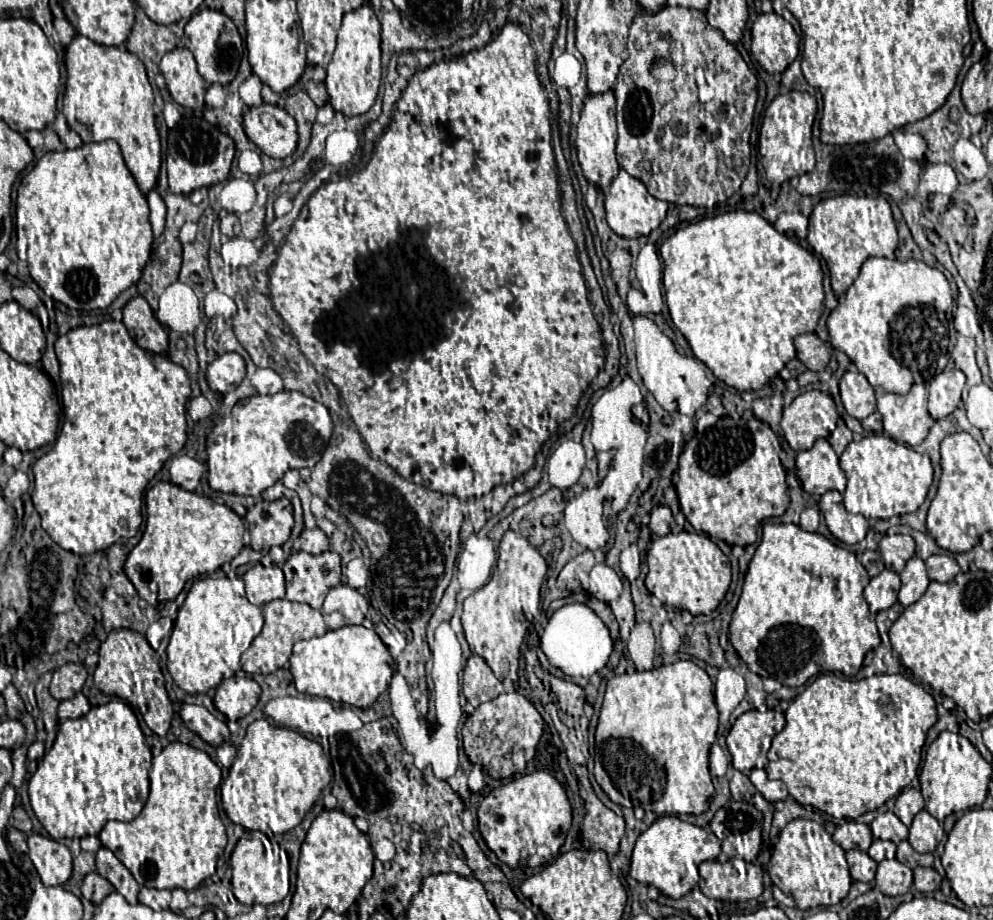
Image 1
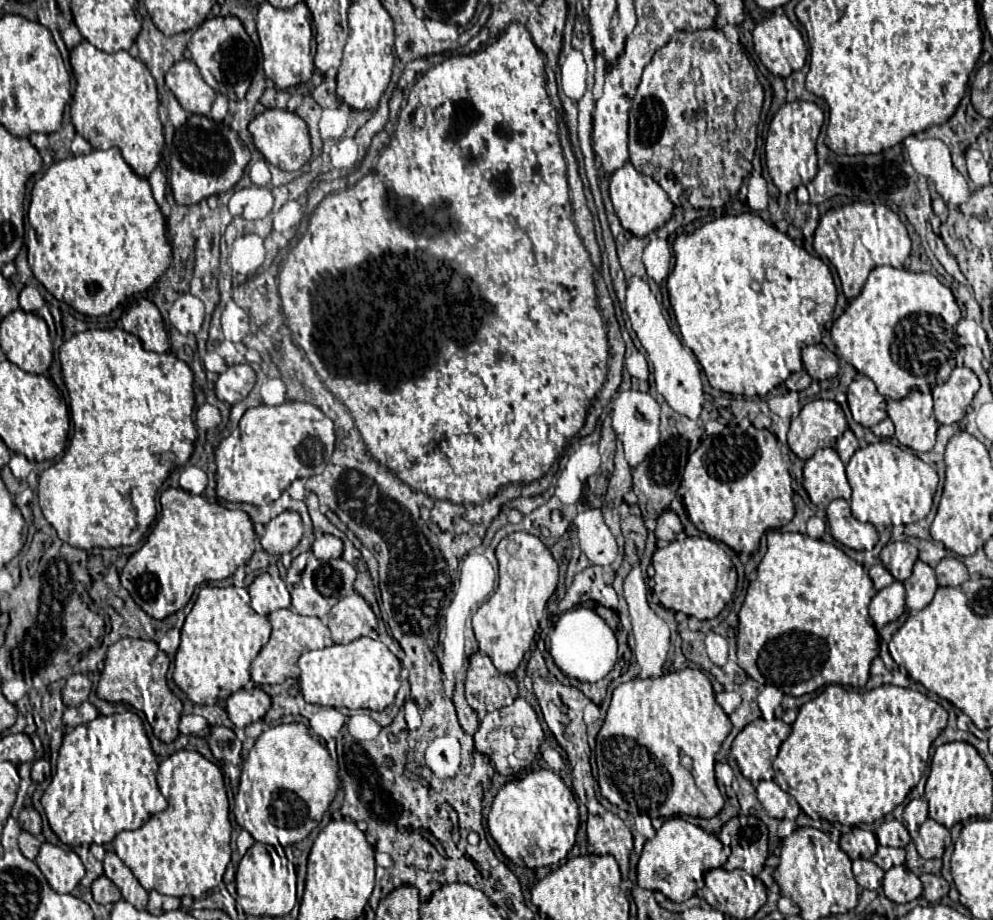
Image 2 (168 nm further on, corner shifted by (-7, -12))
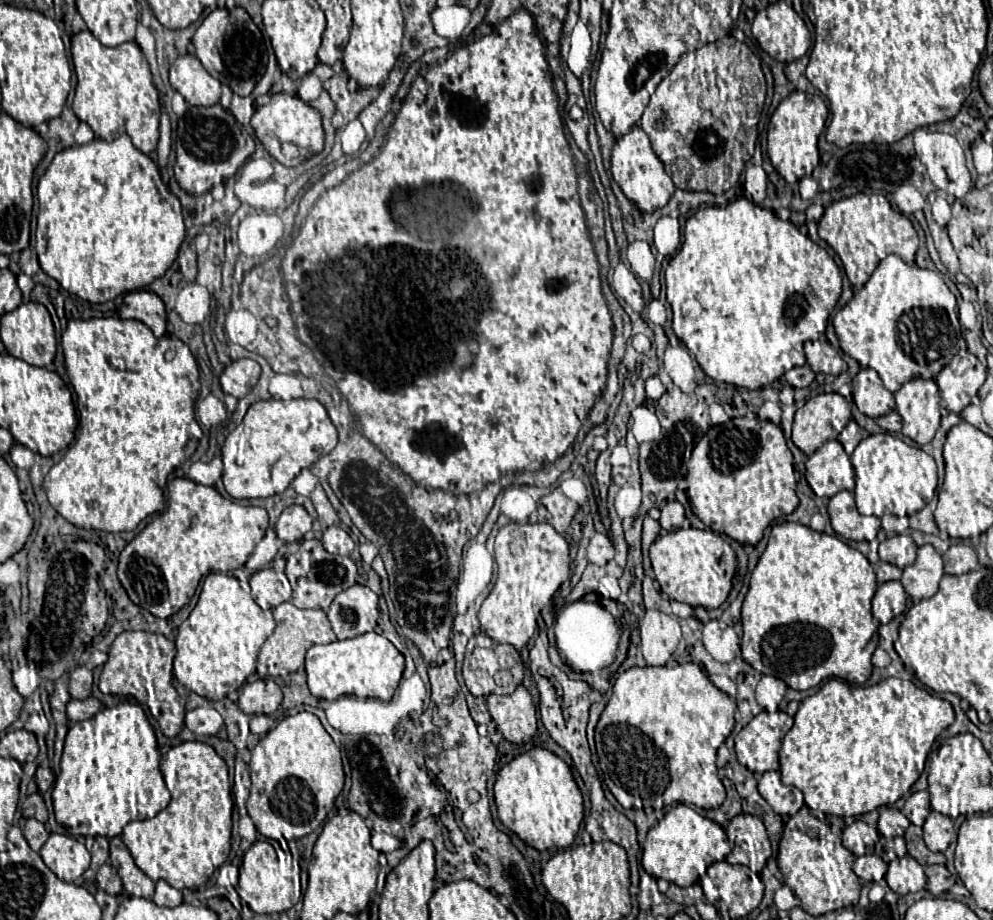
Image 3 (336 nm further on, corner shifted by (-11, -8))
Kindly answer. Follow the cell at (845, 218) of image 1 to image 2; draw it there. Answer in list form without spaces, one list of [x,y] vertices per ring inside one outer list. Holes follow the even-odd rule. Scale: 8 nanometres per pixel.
[[[857,201],[829,209],[821,217],[813,247],[819,257],[827,257],[835,265],[845,297],[855,299],[861,293],[871,269],[877,265],[903,267],[911,253],[911,239],[901,219],[887,205]]]

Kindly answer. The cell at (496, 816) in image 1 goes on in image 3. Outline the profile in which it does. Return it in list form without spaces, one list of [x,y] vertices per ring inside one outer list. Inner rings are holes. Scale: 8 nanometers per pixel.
[[[533,747],[509,761],[497,773],[493,793],[499,821],[529,847],[537,851],[569,849],[575,841],[583,821],[583,797],[571,769],[551,751]]]

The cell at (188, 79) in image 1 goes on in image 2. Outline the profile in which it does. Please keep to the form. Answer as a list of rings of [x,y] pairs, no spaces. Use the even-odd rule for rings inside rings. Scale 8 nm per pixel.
[[[177,61],[165,73],[165,83],[187,113],[209,115],[211,105],[215,101],[215,91],[203,81],[193,61]]]

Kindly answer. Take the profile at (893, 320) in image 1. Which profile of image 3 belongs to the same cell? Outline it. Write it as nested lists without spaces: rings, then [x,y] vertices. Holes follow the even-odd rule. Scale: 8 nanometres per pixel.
[[[885,257],[869,281],[853,295],[853,299],[837,311],[833,317],[833,327],[839,337],[841,349],[857,359],[863,367],[871,367],[879,373],[885,389],[895,393],[903,383],[923,377],[935,379],[935,375],[949,365],[951,357],[959,351],[959,317],[957,317],[957,299],[951,289],[945,285],[939,273],[921,269],[917,265],[907,265],[901,257]]]

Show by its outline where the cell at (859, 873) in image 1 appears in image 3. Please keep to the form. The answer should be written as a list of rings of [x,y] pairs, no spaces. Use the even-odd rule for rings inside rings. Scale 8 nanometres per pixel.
[[[863,855],[856,858],[853,871],[863,881],[881,881],[887,873],[887,863],[875,855]]]

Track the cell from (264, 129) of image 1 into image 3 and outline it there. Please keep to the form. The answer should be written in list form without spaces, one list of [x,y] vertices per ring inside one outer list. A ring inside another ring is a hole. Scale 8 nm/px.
[[[285,93],[271,95],[271,101],[255,111],[255,115],[251,117],[251,125],[255,129],[257,139],[267,149],[267,153],[273,159],[277,159],[279,163],[283,163],[285,167],[295,167],[295,165],[303,163],[307,159],[307,155],[311,157],[311,155],[317,155],[317,153],[323,151],[325,133],[323,133],[323,127],[321,127],[321,117],[315,109],[311,109],[307,103],[303,103],[295,95],[285,95]],[[281,143],[293,143],[301,149],[301,153],[295,159],[289,159],[281,153],[281,147],[279,147]]]

